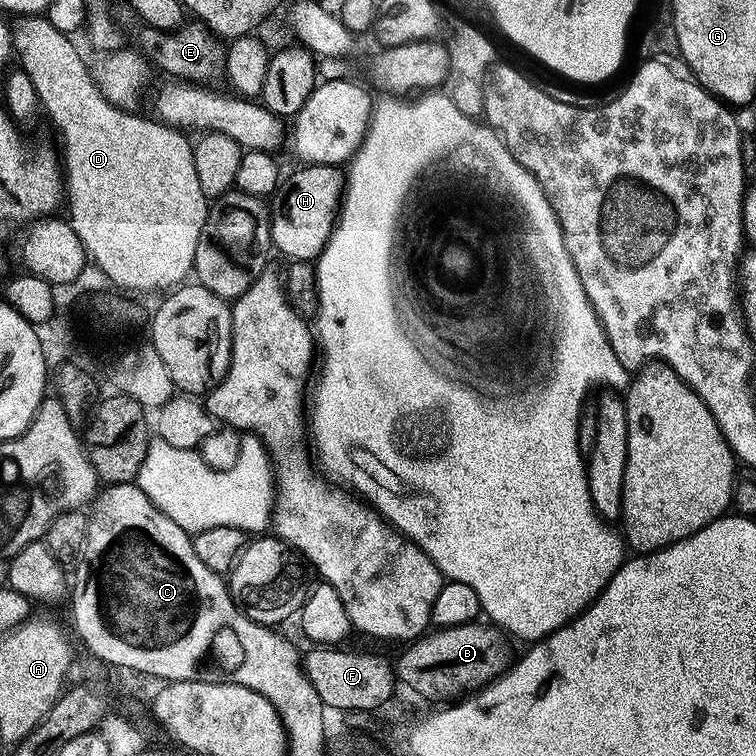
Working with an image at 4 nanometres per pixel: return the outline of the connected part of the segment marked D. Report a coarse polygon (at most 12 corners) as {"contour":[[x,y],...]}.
{"contour":[[10,24],[66,220],[128,294],[193,271],[210,207],[181,129],[105,99],[71,35]]}

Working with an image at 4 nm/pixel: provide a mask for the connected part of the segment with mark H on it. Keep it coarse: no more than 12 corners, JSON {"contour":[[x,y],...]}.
{"contour":[[285,175],[268,204],[273,249],[315,261],[334,227],[343,175]]}

